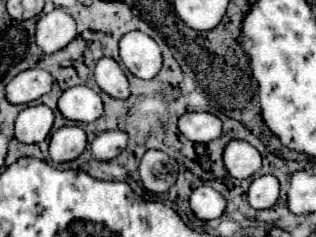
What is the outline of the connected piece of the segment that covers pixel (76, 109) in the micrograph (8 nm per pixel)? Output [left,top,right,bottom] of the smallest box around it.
[58,85,102,123]

